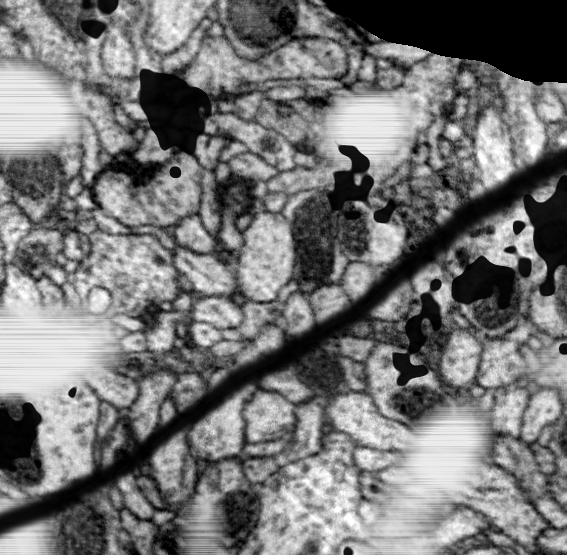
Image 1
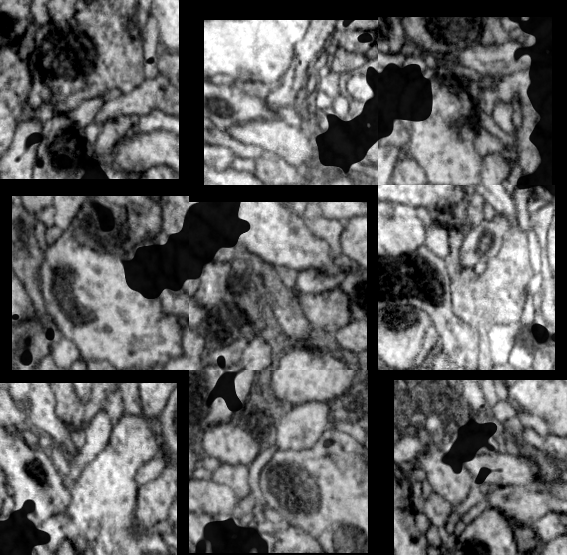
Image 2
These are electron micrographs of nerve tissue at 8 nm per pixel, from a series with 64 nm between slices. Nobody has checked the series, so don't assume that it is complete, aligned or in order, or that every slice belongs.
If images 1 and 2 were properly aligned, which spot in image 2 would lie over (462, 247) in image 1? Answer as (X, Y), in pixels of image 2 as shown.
(342, 454)

